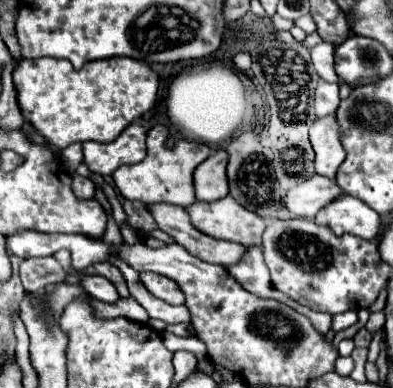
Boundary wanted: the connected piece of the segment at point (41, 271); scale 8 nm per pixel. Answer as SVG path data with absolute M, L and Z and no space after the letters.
M54 257L26 259L20 265L20 279L26 291L42 293L46 285L60 283L66 279L66 271Z

